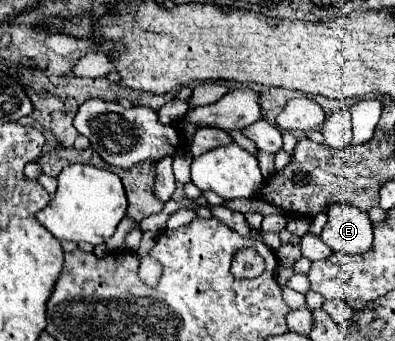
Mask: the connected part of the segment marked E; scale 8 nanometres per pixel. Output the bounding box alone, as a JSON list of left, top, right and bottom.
[320,204,372,252]

